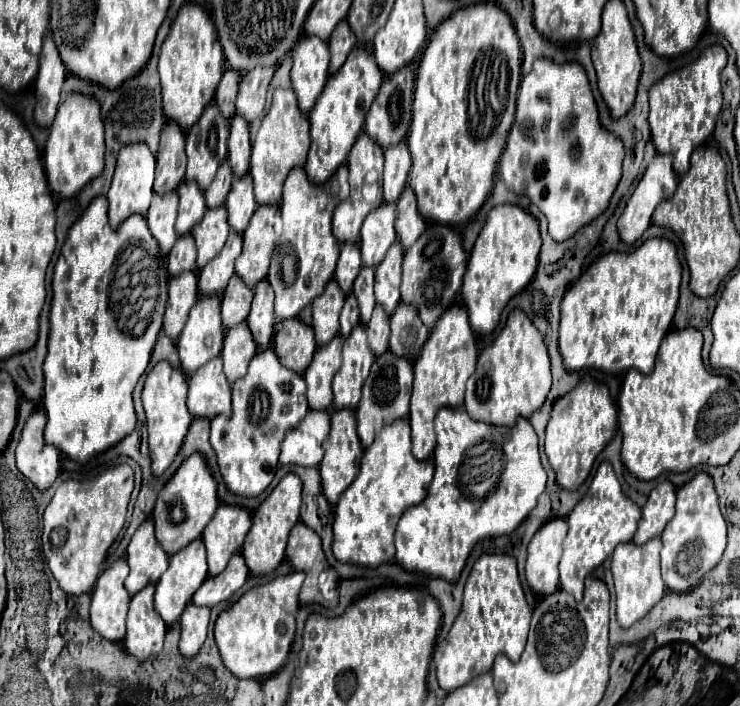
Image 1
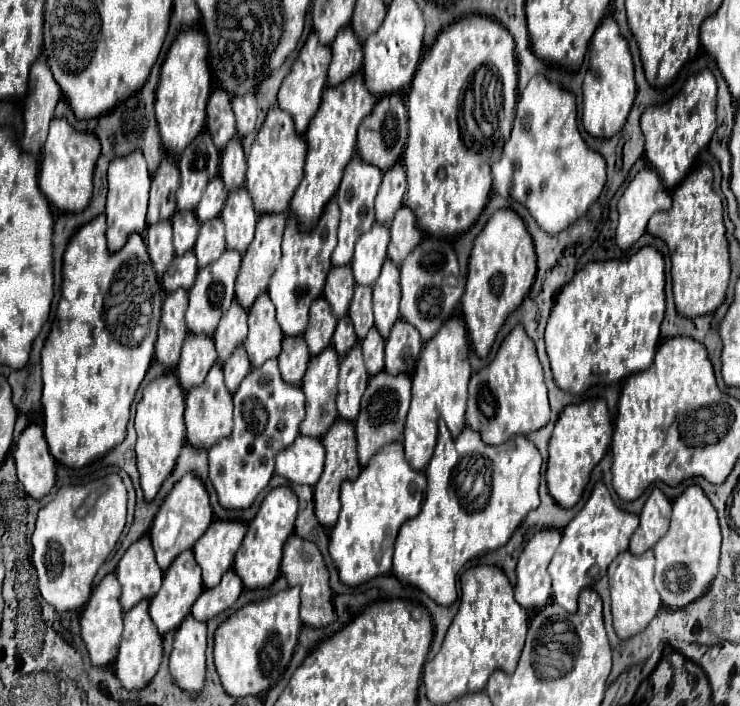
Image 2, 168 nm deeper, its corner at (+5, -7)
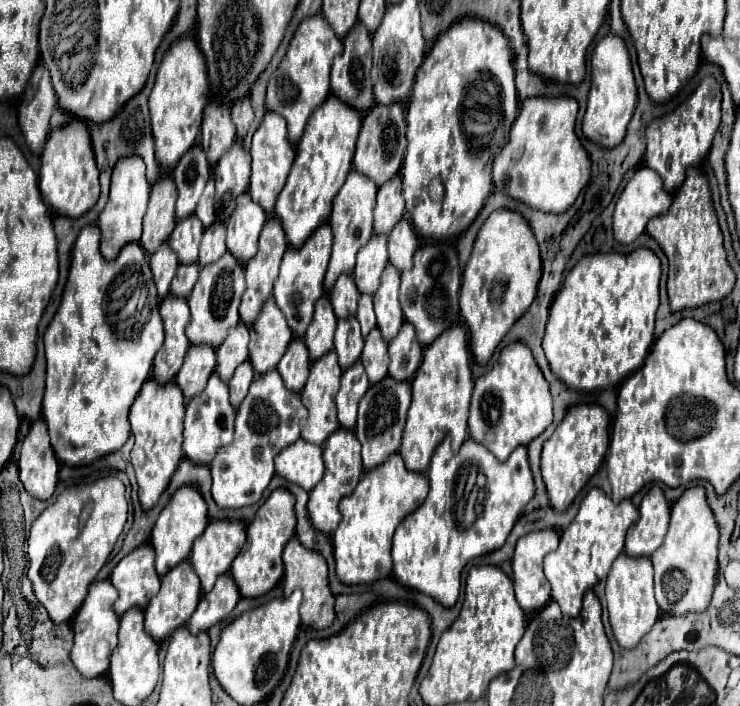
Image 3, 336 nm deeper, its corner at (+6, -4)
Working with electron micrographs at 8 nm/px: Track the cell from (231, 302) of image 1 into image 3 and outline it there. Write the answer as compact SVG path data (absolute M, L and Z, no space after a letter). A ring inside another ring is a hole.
M239 323L231 329L227 339L217 347L217 373L223 381L229 381L235 367L247 359L249 329L245 323Z

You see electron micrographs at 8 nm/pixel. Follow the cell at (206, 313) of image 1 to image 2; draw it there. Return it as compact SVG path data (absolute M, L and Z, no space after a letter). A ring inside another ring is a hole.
M188 334L182 346L182 356L176 366L178 382L188 392L190 388L204 382L208 370L216 364L218 356L214 352L214 340L208 336Z

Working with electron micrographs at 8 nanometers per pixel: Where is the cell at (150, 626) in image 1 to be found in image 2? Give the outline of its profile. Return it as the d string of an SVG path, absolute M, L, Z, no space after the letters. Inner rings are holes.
M142 600L132 610L124 612L124 632L120 642L120 652L114 662L114 674L126 690L142 690L146 688L154 674L158 672L162 662L162 636L154 628L154 622L148 616L148 600Z

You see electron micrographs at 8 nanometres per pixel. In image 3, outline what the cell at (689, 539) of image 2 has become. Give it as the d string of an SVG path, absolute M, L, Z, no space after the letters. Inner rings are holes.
M695 485L673 503L669 533L663 545L651 555L655 569L655 597L663 613L685 615L707 609L717 577L717 543L719 525L707 503L705 489Z

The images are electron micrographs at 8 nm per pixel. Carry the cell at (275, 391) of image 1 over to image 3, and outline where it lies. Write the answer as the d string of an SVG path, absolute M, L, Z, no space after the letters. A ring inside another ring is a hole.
M271 369L265 375L257 375L245 395L245 401L237 407L235 439L231 445L221 447L211 461L213 499L219 507L239 509L257 503L273 477L275 455L299 439L301 421L305 421L307 409L303 407L299 393L289 391L281 375Z

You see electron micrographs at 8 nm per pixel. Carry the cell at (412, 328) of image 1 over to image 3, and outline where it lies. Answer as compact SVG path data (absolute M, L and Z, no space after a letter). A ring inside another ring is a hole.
M407 321L401 325L397 337L389 343L389 375L397 381L411 381L421 365L423 347L415 337L413 325Z

